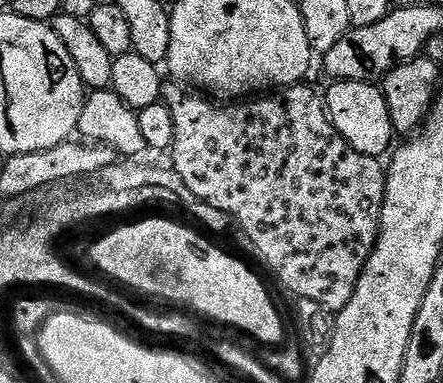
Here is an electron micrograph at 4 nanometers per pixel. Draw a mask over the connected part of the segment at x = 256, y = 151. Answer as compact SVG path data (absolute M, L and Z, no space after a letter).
M167 83L163 87L162 100L170 107L173 115L173 143L169 150L171 156L169 165L175 169L182 182L196 196L197 201L209 207L217 207L217 211L225 211L225 215L231 217L238 232L240 234L243 232L251 240L251 245L259 252L260 259L271 268L272 275L292 293L293 298L312 300L328 311L344 309L349 299L353 299L353 291L361 279L361 271L379 238L379 220L387 186L387 170L384 162L378 157L361 155L361 151L354 149L339 134L337 127L333 127L331 116L327 113L324 94L320 90L318 93L317 90L310 89L307 83L288 85L286 89L260 96L258 99L247 99L242 103L216 103L206 96L188 91L182 84Z

